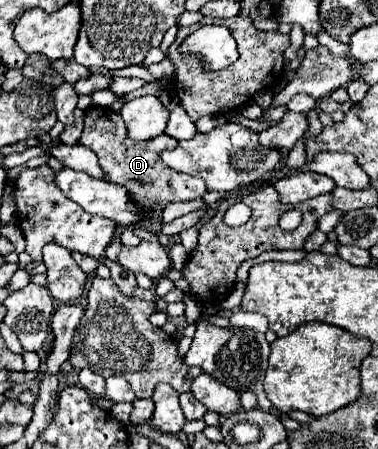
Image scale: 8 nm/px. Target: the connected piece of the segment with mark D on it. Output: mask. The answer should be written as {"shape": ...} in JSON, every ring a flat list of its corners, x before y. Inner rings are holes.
{"shape":[[87,108,85,110,85,130,83,130,79,144,87,146,89,150,97,154,99,166,105,172,105,180,115,182,127,190,131,202,139,208,143,220,153,218,155,214,159,214,165,206,173,202,193,200,207,192,203,180,175,172,167,168,163,160,159,160,161,150,175,148,177,144,175,138,161,134,151,140,133,140,129,138,127,126,121,120,121,116,117,112,111,112,109,108]]}

